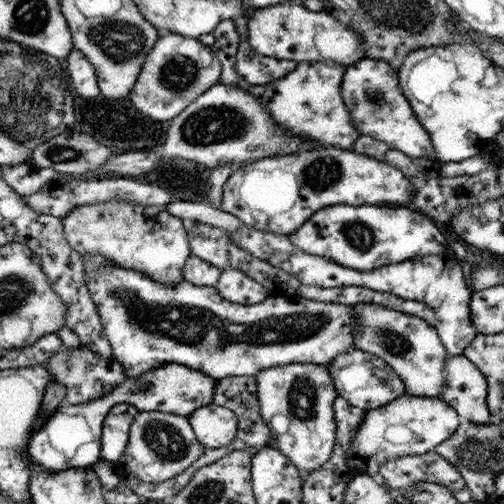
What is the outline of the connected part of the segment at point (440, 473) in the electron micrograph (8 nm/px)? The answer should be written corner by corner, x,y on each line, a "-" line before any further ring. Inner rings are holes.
432,450
415,456
393,458
379,467
378,474
393,492
410,488
416,482
433,482
448,488
452,494
457,490
470,493
459,472

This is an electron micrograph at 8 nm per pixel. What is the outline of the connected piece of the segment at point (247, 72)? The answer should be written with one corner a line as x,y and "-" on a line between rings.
246,16
233,19
234,27
239,37
234,62
235,72
248,84
264,85
295,70
296,63
293,61
261,56
249,48
246,31
247,21

